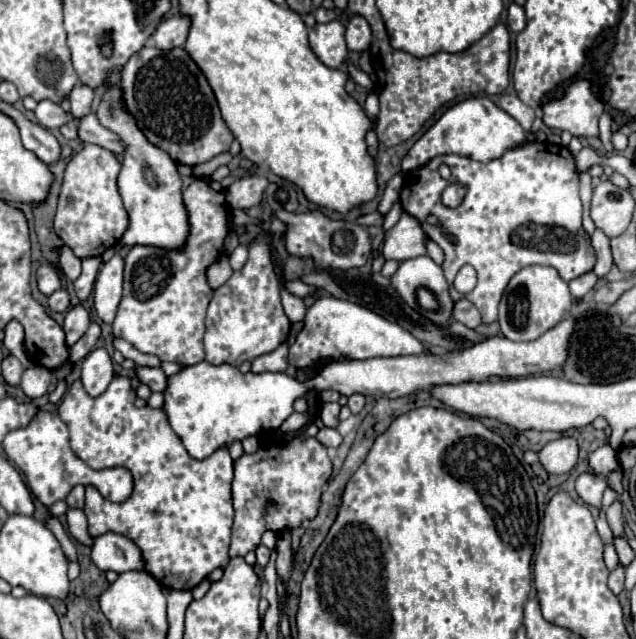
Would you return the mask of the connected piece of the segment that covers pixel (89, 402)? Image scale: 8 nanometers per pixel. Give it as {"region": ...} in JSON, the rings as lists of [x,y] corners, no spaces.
{"region":[[[114,377],[108,389],[98,397],[88,397],[80,381],[74,381],[72,387],[60,401],[58,413],[66,423],[70,433],[70,447],[78,459],[82,459],[92,469],[108,469],[108,467],[124,467],[134,477],[134,491],[122,503],[110,503],[104,499],[96,487],[86,487],[86,507],[84,513],[88,517],[88,533],[92,537],[102,533],[118,533],[136,543],[142,553],[144,571],[150,573],[162,587],[166,589],[182,589],[184,581],[188,587],[188,579],[204,579],[216,567],[224,567],[228,563],[228,545],[230,545],[230,529],[234,521],[232,507],[232,477],[234,463],[228,449],[218,449],[212,457],[204,461],[196,461],[188,457],[180,437],[172,433],[168,419],[162,409],[152,407],[134,407],[136,393],[130,389],[128,377]]]}

